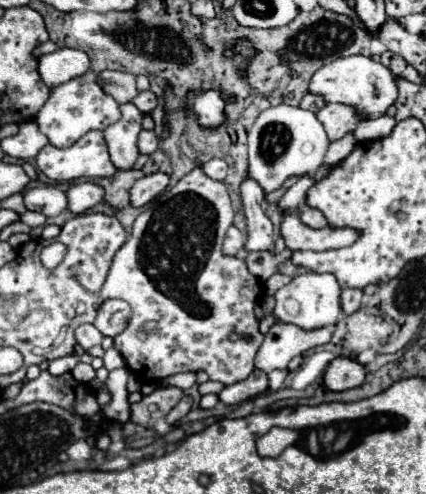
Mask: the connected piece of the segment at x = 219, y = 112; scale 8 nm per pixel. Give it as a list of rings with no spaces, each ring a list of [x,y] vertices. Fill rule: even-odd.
[[[206,89],[196,95],[192,113],[196,115],[196,121],[204,129],[216,129],[226,121],[224,107],[234,101],[234,97],[224,97],[220,89]]]

